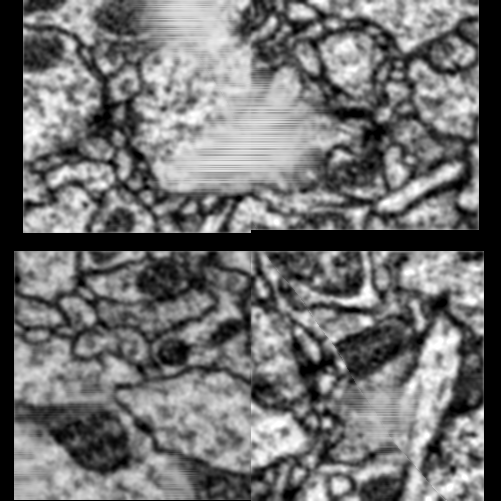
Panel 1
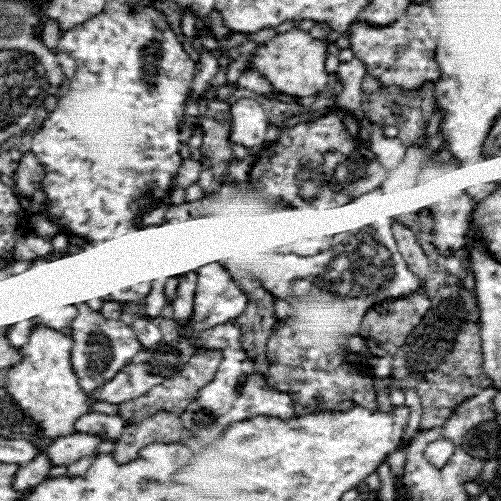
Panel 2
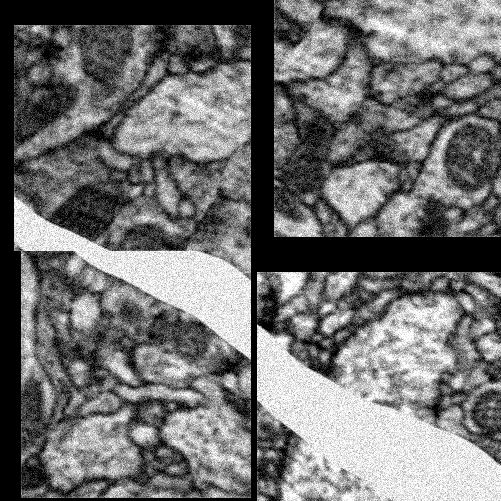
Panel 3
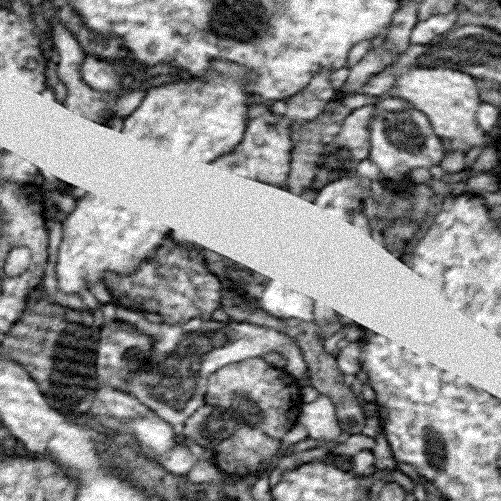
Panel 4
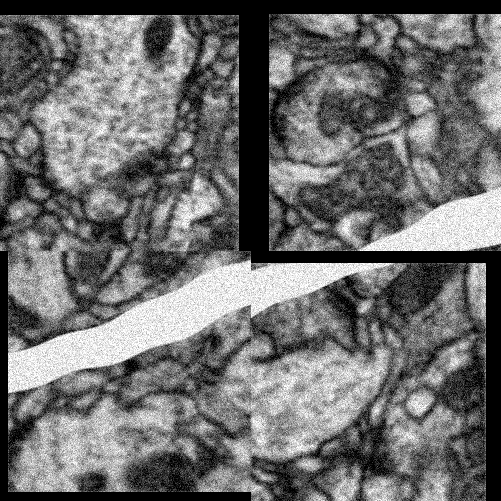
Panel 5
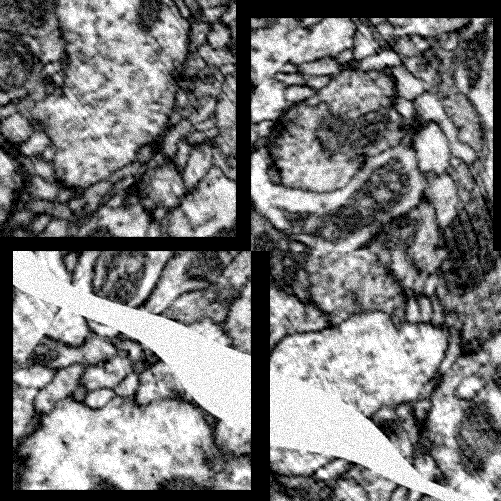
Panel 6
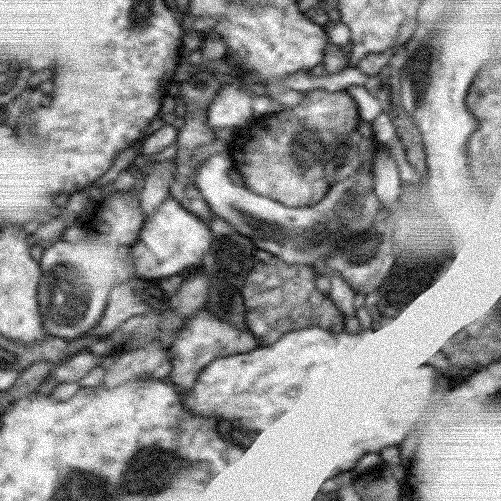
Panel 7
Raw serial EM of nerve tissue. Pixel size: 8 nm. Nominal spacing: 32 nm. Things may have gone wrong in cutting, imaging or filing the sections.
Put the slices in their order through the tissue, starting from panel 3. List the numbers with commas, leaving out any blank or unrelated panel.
3, 7, 6, 4, 5, 2, 1

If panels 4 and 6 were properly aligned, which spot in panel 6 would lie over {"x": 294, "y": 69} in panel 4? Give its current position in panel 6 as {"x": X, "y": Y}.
{"x": 154, "y": 425}

